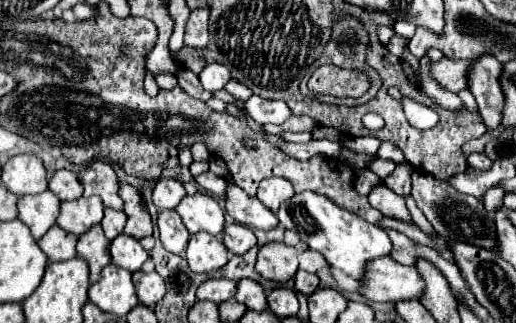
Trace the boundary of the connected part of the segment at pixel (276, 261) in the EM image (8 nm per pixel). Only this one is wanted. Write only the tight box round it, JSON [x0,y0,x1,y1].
[255,243,299,283]

